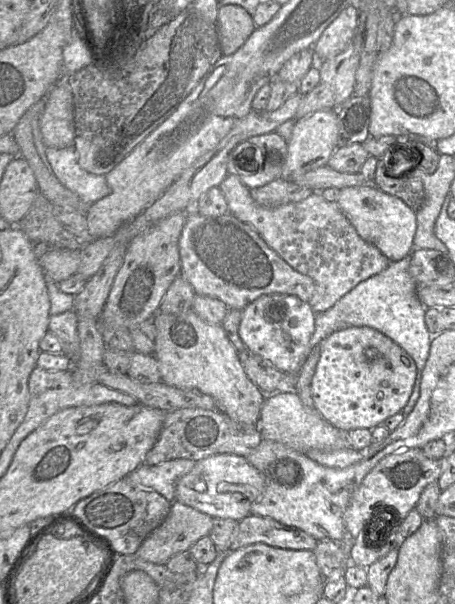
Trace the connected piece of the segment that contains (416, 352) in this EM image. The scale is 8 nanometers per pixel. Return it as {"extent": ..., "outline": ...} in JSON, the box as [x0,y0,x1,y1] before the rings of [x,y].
{"extent":[310,256,432,416],"outline":[[[411,256],[391,261],[381,272],[357,284],[343,295],[332,307],[315,314],[314,332],[310,339],[311,348],[319,344],[334,331],[355,326],[374,328],[404,349],[415,361],[416,378],[412,393],[405,407],[404,416],[414,408],[420,394],[422,371],[427,361],[432,335],[425,325],[425,307],[416,295],[416,283],[409,273]]]}

